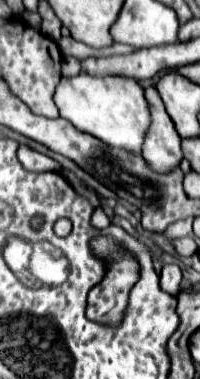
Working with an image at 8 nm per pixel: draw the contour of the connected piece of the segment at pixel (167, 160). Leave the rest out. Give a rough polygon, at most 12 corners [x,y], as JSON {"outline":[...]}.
{"outline":[[144,84],[152,124],[142,156],[166,174],[182,160],[180,136],[156,88]]}

